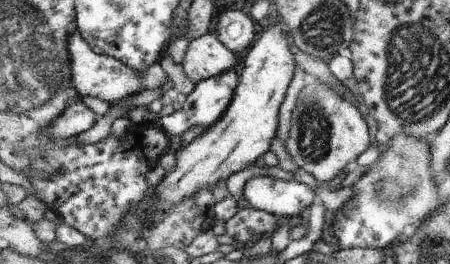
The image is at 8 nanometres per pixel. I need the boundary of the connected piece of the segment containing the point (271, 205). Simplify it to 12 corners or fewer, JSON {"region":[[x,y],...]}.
{"region":[[253,176],[242,197],[290,220],[316,200],[305,184]]}

